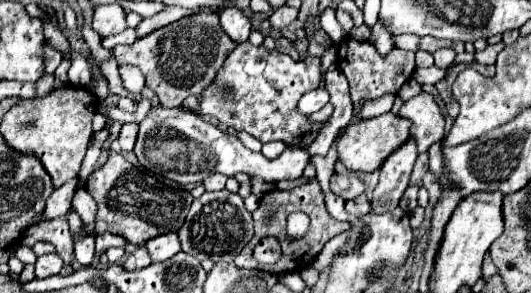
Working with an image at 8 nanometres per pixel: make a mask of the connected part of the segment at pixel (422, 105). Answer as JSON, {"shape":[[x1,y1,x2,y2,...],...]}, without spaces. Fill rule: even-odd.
{"shape":[[426,92,406,100,398,110,398,116,412,122,412,136,418,152,428,152,428,148,444,136,444,116,436,100]]}

